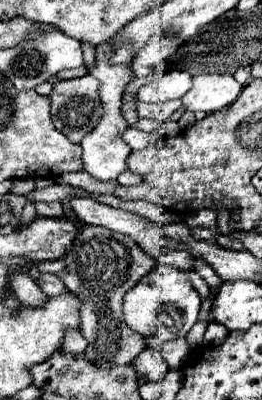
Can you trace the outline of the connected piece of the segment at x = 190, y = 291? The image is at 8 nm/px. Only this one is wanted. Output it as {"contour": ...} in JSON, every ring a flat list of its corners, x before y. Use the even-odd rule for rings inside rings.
{"contour":[[158,263,146,277,140,279,136,287,132,287,124,297,124,319,126,325,134,331,138,331,144,337,152,337,156,333,162,335,164,341,186,337,190,327,198,319,200,311,200,295,194,291,194,287,188,283,184,271,176,267,168,267]]}

